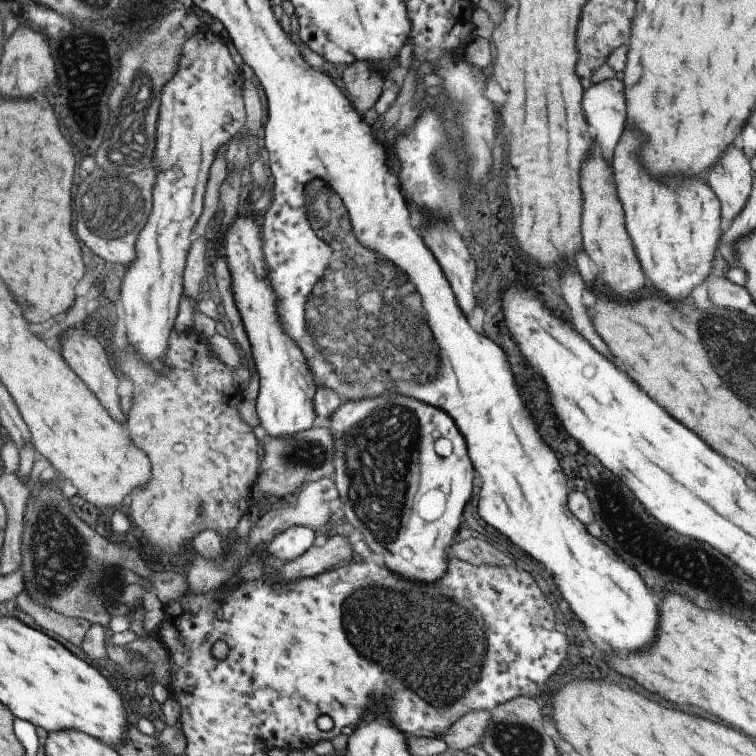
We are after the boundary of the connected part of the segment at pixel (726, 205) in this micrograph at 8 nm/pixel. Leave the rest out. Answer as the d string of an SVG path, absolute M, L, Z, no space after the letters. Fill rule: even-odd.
M729 146L721 166L707 174L707 186L721 204L721 218L733 220L745 206L751 190L752 170L749 159L741 156L735 146Z

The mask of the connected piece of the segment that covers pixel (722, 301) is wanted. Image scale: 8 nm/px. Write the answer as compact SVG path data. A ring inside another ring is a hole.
M709 274L706 282L707 300L718 307L731 310L745 310L751 306L751 296L745 288L733 284L721 275Z

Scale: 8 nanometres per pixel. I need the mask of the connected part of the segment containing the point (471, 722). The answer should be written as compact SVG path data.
M469 711L459 720L455 720L440 738L449 750L470 751L471 747L481 740L487 720L489 720L489 712Z

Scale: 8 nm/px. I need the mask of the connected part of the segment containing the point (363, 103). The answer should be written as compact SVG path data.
M361 60L345 65L341 80L345 96L353 102L353 108L359 114L363 114L365 108L369 110L375 104L375 100L386 86L385 76Z

